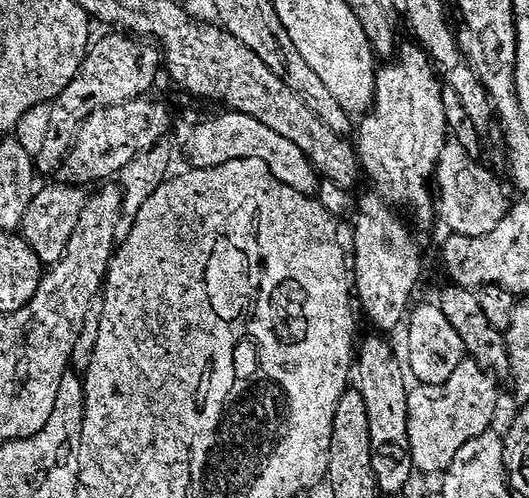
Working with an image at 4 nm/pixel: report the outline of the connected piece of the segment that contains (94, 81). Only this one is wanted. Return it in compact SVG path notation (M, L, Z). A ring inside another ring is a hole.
M116 29L110 30L90 42L85 57L76 70L75 77L48 106L47 125L41 145L35 151L35 167L42 174L56 172L63 163L67 152L77 138L78 125L97 108L123 104L146 96L161 71L163 57L160 52L139 53L132 36Z

